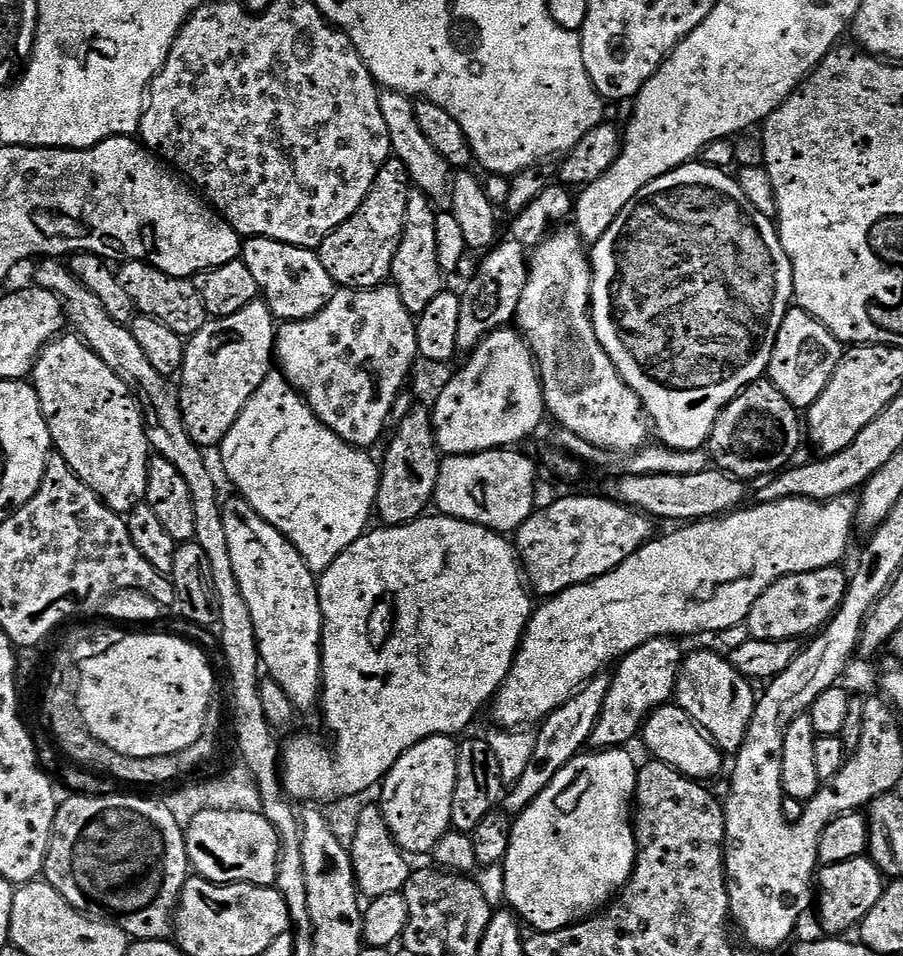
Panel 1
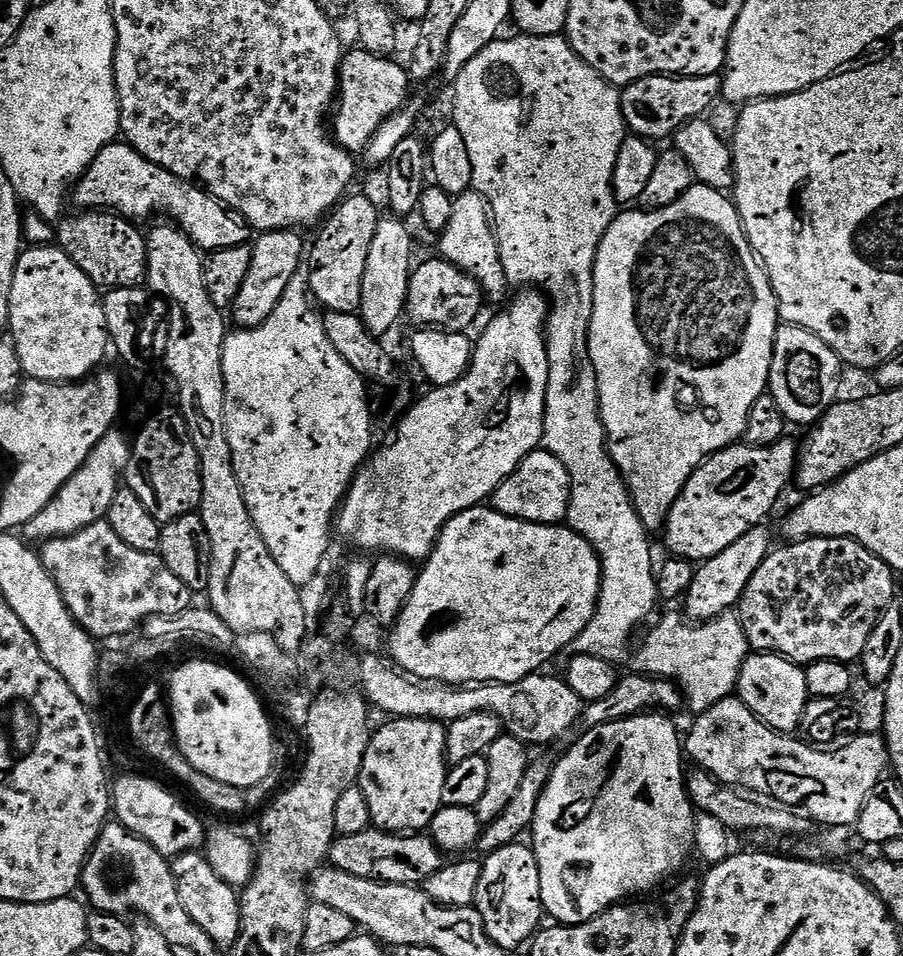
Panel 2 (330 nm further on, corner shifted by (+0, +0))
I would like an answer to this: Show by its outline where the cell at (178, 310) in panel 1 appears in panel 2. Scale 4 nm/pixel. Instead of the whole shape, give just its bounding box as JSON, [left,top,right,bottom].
[54,210,148,290]

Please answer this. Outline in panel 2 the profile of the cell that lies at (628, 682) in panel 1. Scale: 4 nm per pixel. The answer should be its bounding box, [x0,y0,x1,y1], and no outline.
[682,526,773,622]

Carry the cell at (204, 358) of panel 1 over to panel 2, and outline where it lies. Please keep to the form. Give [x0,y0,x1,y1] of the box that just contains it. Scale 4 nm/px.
[230,228,306,329]

